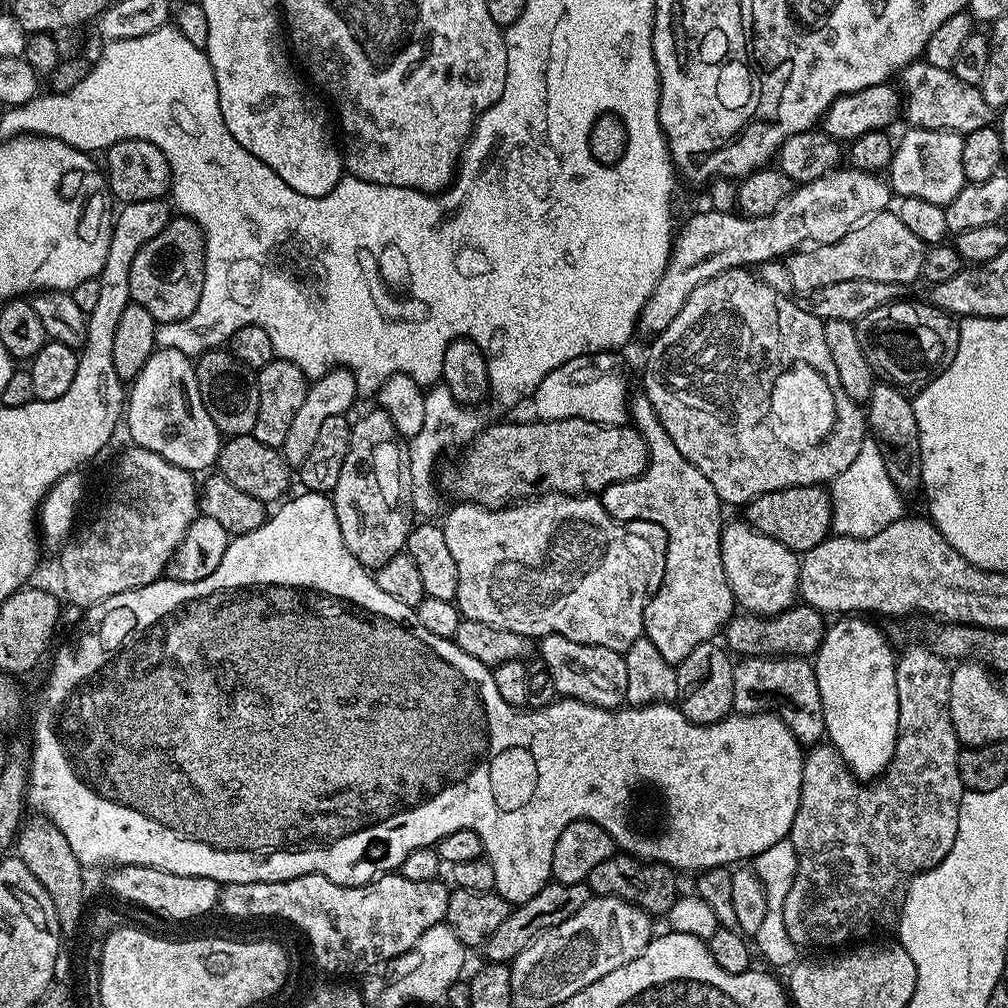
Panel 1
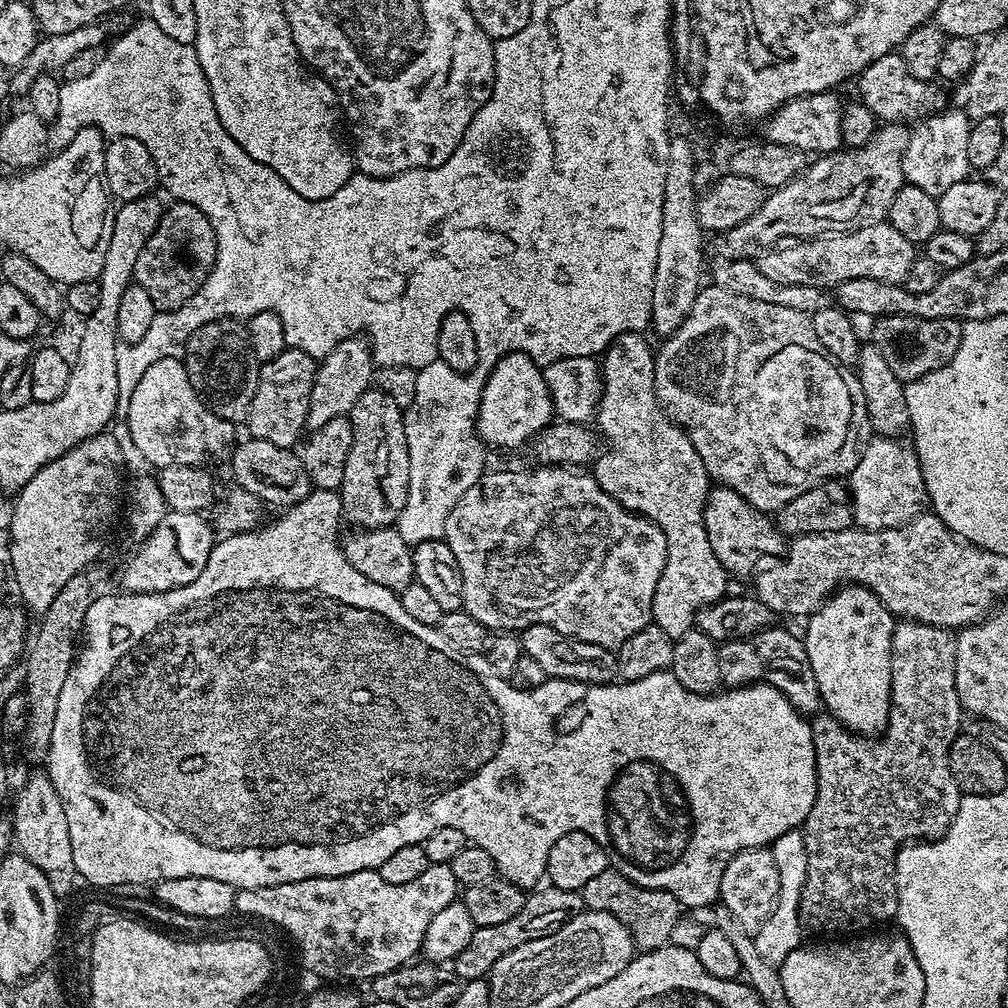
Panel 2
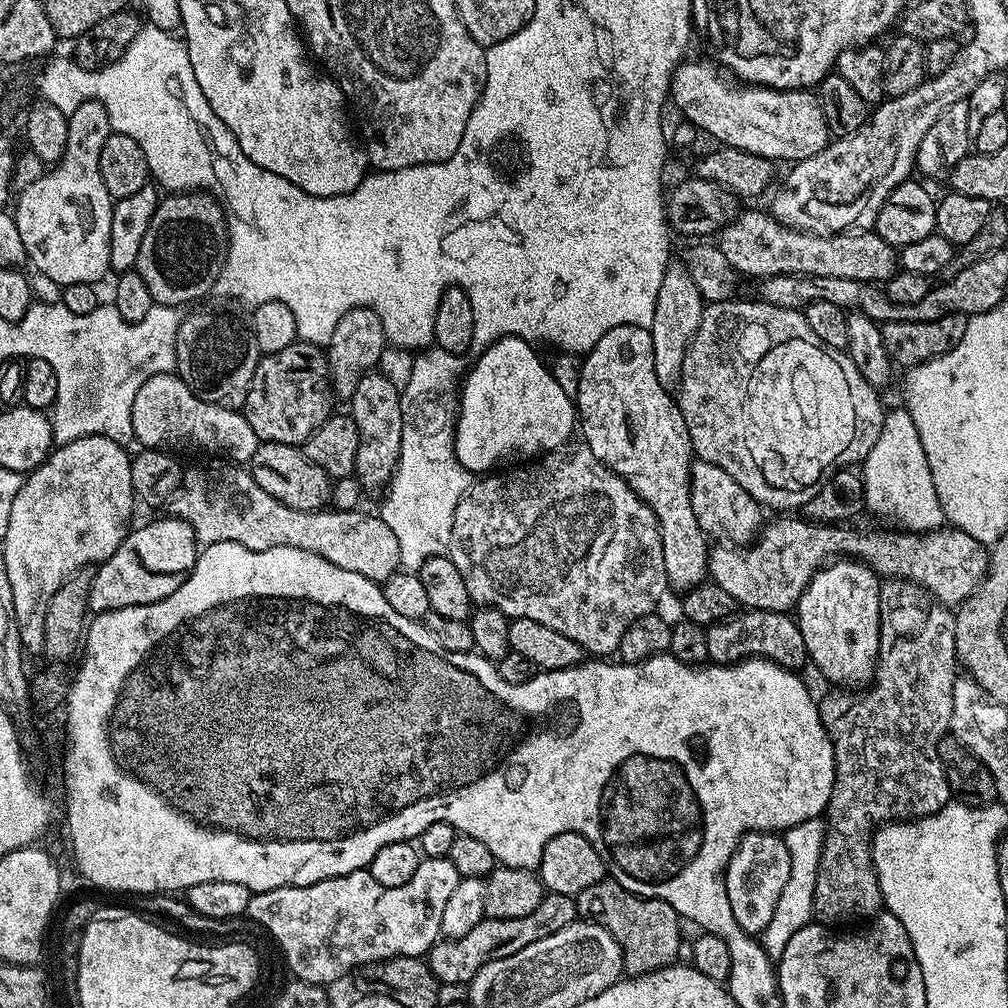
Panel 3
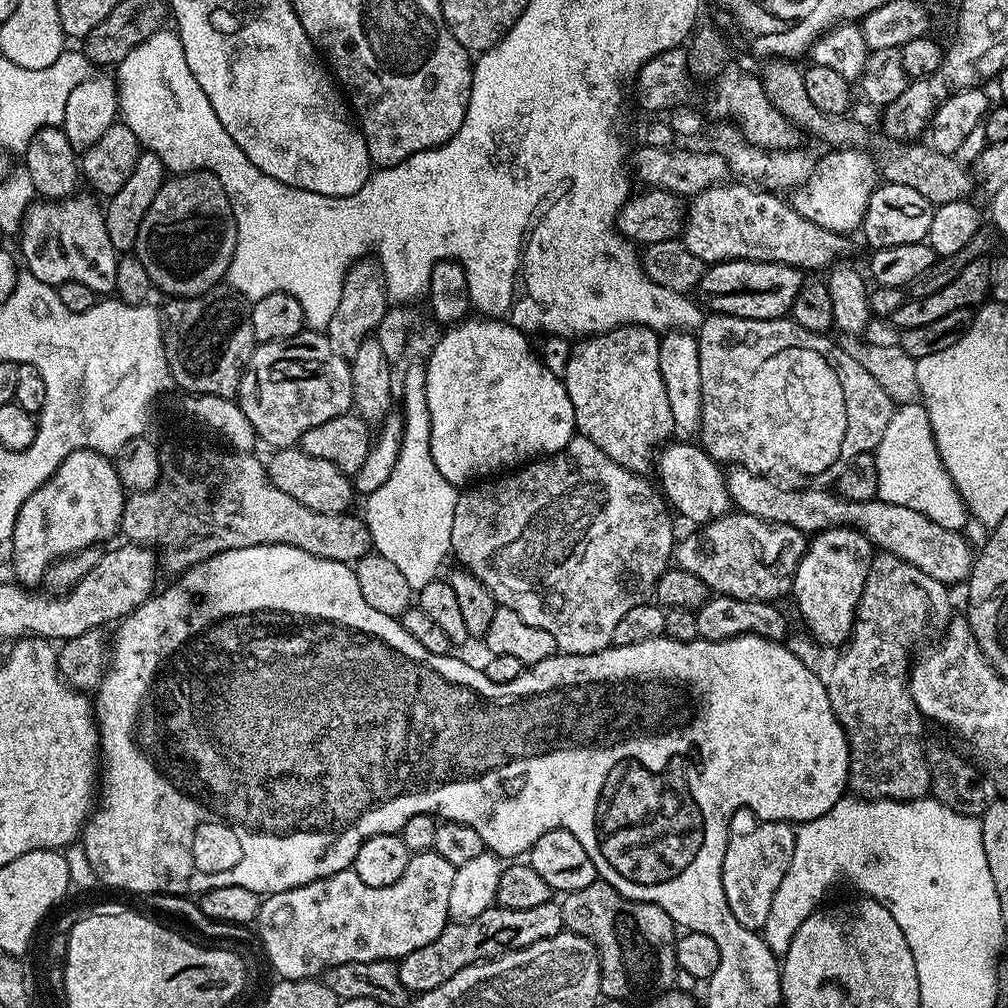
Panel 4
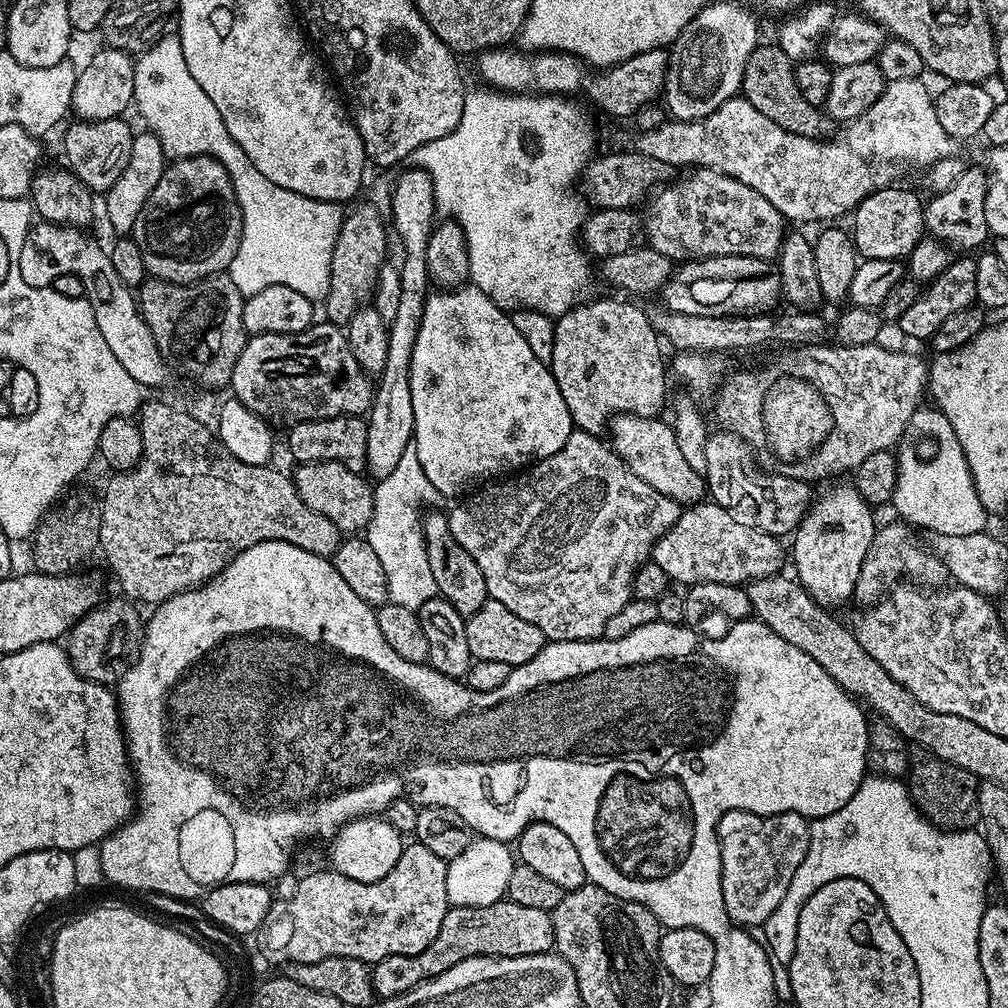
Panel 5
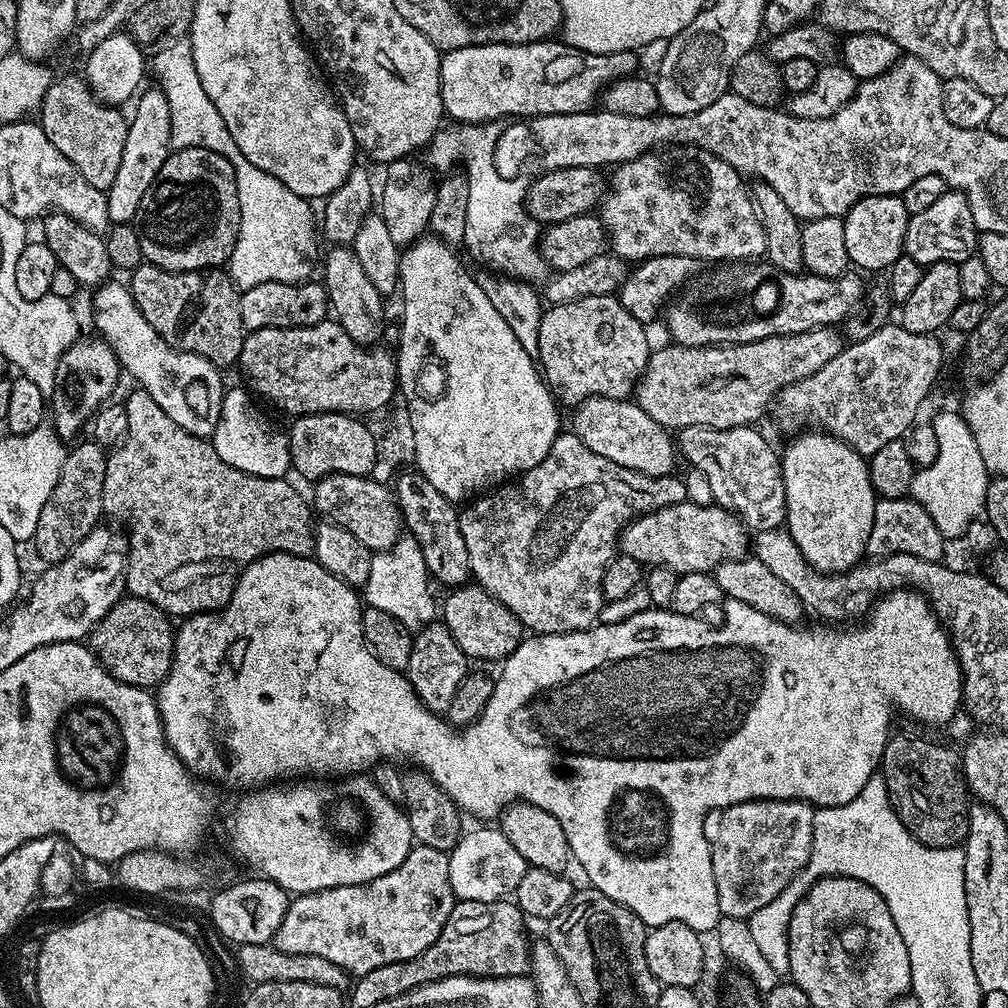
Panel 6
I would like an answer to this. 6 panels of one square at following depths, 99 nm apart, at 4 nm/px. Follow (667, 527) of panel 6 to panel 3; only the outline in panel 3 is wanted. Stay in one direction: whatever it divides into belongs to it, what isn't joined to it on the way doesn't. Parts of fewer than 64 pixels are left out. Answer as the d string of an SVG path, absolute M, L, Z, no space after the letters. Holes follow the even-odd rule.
M799 518L800 520L772 520L761 527L758 535L747 545L744 546L716 546L713 547L708 554L708 576L711 583L722 586L722 590L726 590L726 594L730 594L730 598L734 598L737 605L743 606L745 609L751 610L761 608L762 610L770 610L771 612L788 612L795 609L796 603L800 601L800 595L803 594L806 586L810 582L810 578L815 572L824 567L833 558L851 558L860 561L862 564L876 571L877 576L881 578L891 578L894 580L912 580L918 586L922 586L933 596L938 603L945 606L959 606L964 603L966 598L970 598L970 594L984 580L984 576L988 573L989 549L985 545L979 544L974 538L970 538L970 534L966 534L962 530L951 526L943 528L935 528L932 532L914 532L909 534L907 531L897 531L898 534L890 534L888 532L859 532L856 528L848 528L852 526L839 526L837 524L821 524L813 522L807 518Z

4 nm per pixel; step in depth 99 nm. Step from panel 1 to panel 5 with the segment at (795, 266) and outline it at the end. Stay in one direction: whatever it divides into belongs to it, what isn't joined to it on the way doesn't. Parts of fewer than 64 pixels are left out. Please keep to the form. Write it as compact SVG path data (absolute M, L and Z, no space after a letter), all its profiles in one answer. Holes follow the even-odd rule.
M697 167L689 172L692 172L689 176L681 180L673 179L667 186L661 187L647 201L648 213L645 211L642 216L642 232L647 247L658 250L658 254L670 257L673 262L701 260L711 256L753 256L772 260L779 253L786 235L786 221L783 214L774 210L774 206L770 206L770 202L758 194L758 190L750 190L750 186L713 168Z

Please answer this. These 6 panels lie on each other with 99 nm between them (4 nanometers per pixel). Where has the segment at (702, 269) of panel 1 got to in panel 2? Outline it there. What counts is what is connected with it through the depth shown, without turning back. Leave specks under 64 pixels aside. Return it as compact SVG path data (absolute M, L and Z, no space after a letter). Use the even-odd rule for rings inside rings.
M888 122L877 127L870 142L866 142L861 148L829 152L813 159L789 184L769 191L760 209L750 219L719 237L720 248L724 251L721 253L730 260L743 260L755 257L761 250L780 240L850 232L853 228L861 228L864 224L879 221L887 213L890 202L894 202L894 194L898 194L898 190L906 182L902 174L902 154L906 154L908 134L909 129L903 123Z

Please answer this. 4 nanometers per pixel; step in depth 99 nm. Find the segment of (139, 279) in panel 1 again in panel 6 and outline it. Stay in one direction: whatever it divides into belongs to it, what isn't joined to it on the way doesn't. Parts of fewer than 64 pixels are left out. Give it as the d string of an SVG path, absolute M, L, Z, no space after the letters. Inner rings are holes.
M177 148L168 153L158 178L146 190L134 227L142 242L142 254L147 263L167 272L199 272L201 268L223 265L234 250L240 233L240 207L234 166L222 154L205 148Z

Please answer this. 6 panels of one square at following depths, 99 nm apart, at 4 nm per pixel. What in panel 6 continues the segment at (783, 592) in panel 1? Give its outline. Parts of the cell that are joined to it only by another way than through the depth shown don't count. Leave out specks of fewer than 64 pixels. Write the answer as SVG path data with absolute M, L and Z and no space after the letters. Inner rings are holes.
M591 396L589 400L584 400L581 404L575 405L572 416L572 424L570 431L578 438L582 438L582 442L586 442L586 446L590 446L590 450L594 450L594 454L602 454L602 458L610 458L610 462L618 462L618 466L626 466L626 470L634 470L643 476L670 476L673 475L672 468L678 461L678 448L670 437L669 429L663 428L658 422L654 422L654 418L650 418L650 414L646 414L646 410L642 410L639 404L631 399L615 400L614 398L602 398L601 396Z

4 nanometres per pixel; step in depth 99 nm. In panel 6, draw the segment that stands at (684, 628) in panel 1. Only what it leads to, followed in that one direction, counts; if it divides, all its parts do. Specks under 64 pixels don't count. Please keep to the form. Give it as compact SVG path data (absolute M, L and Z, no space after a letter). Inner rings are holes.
M615 295L590 296L578 298L574 302L554 304L544 309L542 326L538 326L538 367L552 395L564 400L569 406L581 404L591 396L629 399L636 391L640 376L646 370L650 347L648 348L648 332L645 325Z

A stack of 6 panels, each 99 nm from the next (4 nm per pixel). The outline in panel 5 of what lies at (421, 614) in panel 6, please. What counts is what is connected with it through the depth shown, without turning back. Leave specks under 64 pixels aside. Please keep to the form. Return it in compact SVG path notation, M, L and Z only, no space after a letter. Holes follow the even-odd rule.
M407 451L394 472L375 485L372 497L374 510L366 529L366 539L374 554L378 554L382 570L386 570L388 600L398 606L418 610L438 594L424 545L424 525L420 512L423 504L438 500L438 494L420 469L415 451Z

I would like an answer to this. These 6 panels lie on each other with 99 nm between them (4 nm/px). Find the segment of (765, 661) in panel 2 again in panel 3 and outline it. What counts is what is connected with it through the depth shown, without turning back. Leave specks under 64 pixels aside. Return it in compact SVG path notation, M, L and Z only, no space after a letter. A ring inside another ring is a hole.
M754 608L740 610L725 620L717 620L706 628L708 660L714 664L734 664L737 660L759 658L769 660L789 670L800 670L808 660L802 630L788 612L771 612Z

